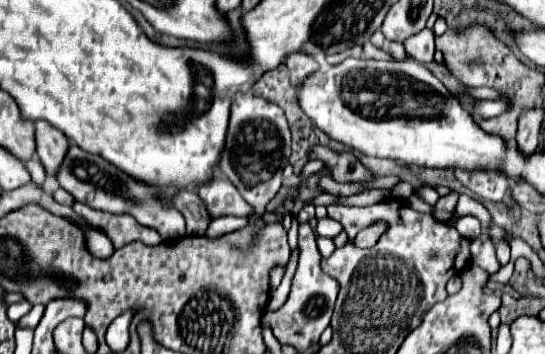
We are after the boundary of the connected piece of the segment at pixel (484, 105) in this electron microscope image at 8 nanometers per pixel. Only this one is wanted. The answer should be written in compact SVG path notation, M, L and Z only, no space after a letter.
M478 100L476 102L476 110L484 116L484 118L490 118L490 116L498 116L500 112L506 112L506 102L504 100Z

